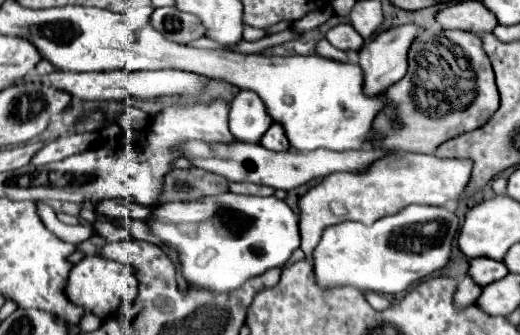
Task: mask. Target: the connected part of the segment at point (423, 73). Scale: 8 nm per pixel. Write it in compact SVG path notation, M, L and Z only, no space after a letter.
M422 30L422 36L418 36L410 48L406 76L390 86L386 94L394 102L394 112L404 124L394 132L390 120L392 108L374 120L374 128L384 134L378 146L390 152L434 154L446 140L484 126L498 110L500 102L494 72L480 36L460 30Z

